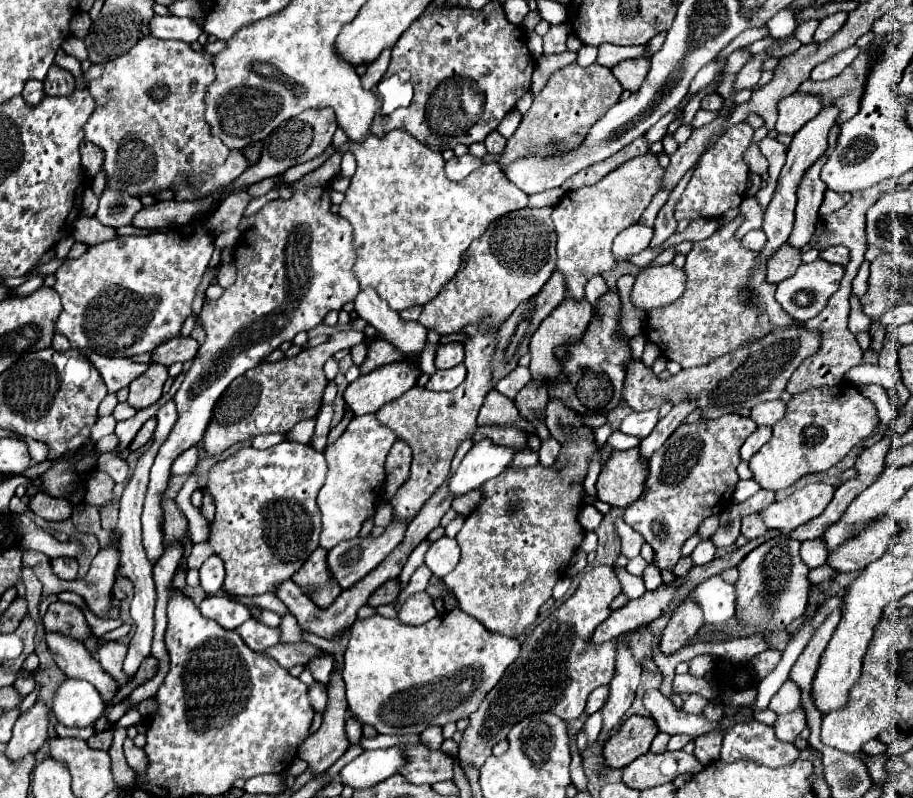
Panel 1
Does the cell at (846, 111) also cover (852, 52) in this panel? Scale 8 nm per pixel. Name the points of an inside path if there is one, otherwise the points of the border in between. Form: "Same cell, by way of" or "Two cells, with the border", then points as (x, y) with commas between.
Two cells, with the border (810, 78), (813, 81), (818, 82), (833, 79), (833, 77), (837, 77), (837, 75), (840, 75), (845, 70), (845, 67), (848, 67), (859, 56)

